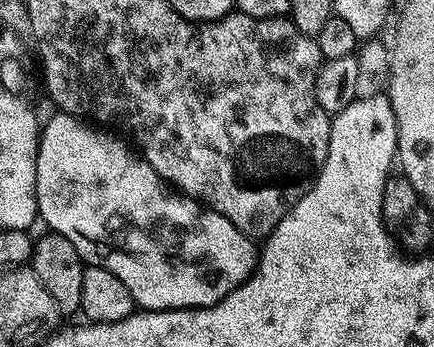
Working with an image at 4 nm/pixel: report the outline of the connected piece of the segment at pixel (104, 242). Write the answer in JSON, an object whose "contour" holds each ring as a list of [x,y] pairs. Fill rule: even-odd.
{"contour":[[[68,112],[54,115],[46,117],[39,134],[35,187],[39,216],[50,231],[69,238],[88,265],[117,274],[140,309],[208,308],[250,276],[257,263],[256,241],[241,234],[229,218],[172,188],[126,139]]]}

